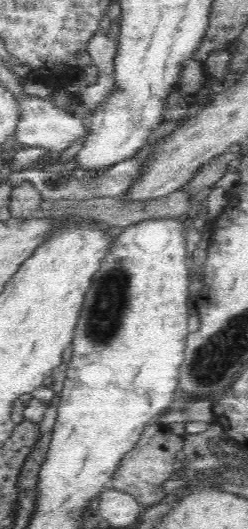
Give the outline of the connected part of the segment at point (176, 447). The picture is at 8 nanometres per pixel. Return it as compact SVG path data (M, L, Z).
M149 423L142 430L139 443L119 463L112 479L106 483L106 488L112 488L131 495L143 507L151 507L165 499L162 483L173 478L177 466L175 453L183 449L183 437L173 432L167 425Z

